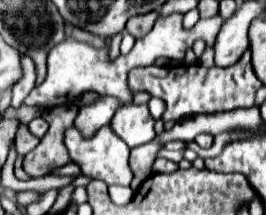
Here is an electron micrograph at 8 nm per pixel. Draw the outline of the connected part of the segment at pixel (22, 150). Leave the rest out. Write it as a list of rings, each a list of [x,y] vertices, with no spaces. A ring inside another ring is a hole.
[[[22,124],[16,132],[16,152],[18,156],[26,156],[30,150],[34,150],[34,146],[38,144],[38,138],[34,138],[28,128]]]

